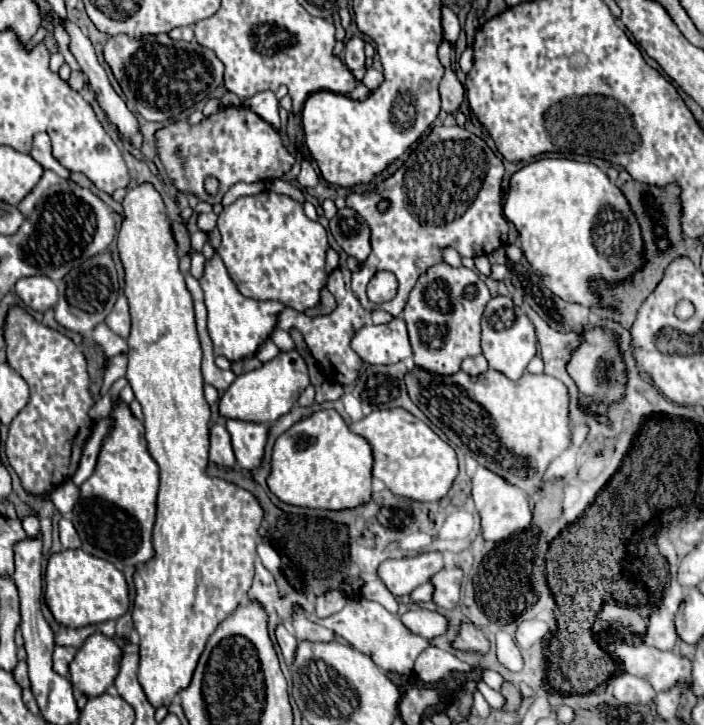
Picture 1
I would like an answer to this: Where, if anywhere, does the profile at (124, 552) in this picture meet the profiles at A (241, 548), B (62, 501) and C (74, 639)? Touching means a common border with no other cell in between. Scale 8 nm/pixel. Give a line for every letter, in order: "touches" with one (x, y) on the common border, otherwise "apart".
A: touches (156, 496)
B: touches (76, 502)
C: apart

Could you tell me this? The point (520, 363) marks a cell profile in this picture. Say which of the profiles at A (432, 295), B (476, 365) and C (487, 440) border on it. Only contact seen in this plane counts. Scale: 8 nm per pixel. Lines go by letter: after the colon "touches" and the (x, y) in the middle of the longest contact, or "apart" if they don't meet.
A: touches (480, 326)
B: touches (486, 360)
C: touches (506, 375)

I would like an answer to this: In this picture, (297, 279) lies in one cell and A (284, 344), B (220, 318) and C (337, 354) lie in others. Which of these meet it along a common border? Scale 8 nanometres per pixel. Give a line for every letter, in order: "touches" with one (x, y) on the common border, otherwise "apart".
A: apart
B: touches (238, 288)
C: touches (294, 309)

